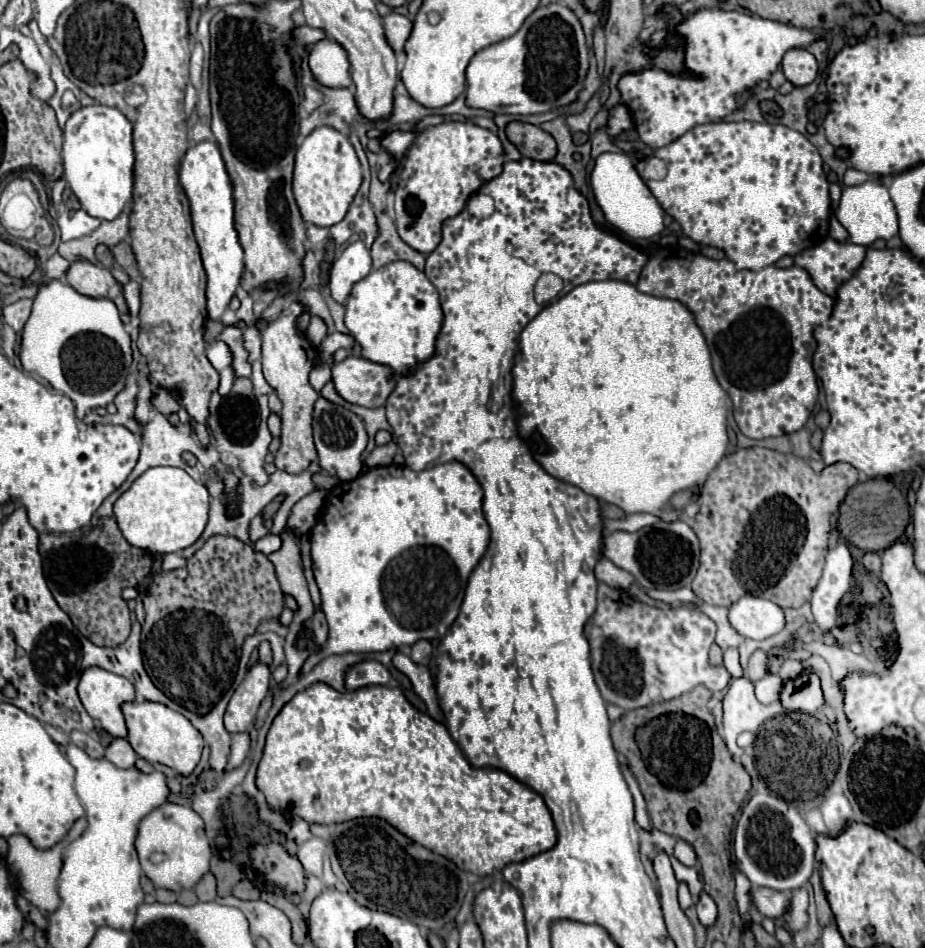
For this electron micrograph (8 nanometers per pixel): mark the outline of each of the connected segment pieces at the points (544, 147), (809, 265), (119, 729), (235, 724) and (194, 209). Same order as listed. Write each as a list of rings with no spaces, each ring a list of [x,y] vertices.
[[[512,122],[506,128],[506,134],[516,144],[516,148],[524,158],[532,158],[538,162],[554,162],[558,152],[556,140],[542,128],[532,124]]]
[[[826,238],[818,246],[794,256],[794,262],[812,276],[814,284],[824,290],[824,294],[834,296],[836,288],[856,272],[864,260],[864,252],[864,246],[850,242],[840,244],[832,238]]]
[[[88,668],[78,684],[78,694],[88,714],[100,720],[102,728],[114,738],[126,738],[126,722],[122,714],[124,702],[136,700],[136,690],[124,676],[102,668]]]
[[[264,662],[252,664],[252,668],[248,670],[246,678],[238,686],[238,690],[234,692],[234,696],[226,708],[224,724],[230,734],[246,732],[250,728],[262,700],[266,698],[266,694],[270,690],[270,678],[272,678],[270,664],[264,664]]]
[[[198,142],[188,148],[180,164],[180,184],[190,200],[192,227],[196,242],[200,246],[204,270],[208,276],[208,318],[220,320],[222,312],[228,308],[228,302],[240,286],[240,276],[244,270],[244,250],[238,242],[234,228],[234,190],[232,180],[228,178],[224,158],[216,142]]]

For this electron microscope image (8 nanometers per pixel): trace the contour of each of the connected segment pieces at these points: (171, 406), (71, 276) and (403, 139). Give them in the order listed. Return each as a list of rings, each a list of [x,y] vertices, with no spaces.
[[[154,388],[154,394],[152,394],[152,406],[156,410],[160,410],[164,416],[170,416],[174,412],[180,410],[180,402],[178,402],[178,396],[168,392],[168,390],[162,390],[162,388]]]
[[[86,260],[74,262],[66,274],[66,280],[70,282],[70,286],[90,298],[108,298],[112,300],[118,310],[120,310],[120,318],[124,324],[130,322],[130,314],[128,314],[128,306],[126,300],[122,296],[122,286],[114,280],[114,276],[110,274],[108,268],[100,268],[96,264],[90,264]]]
[[[372,128],[372,130],[368,132],[368,136],[370,136],[370,138],[382,136],[382,146],[384,146],[390,154],[394,154],[398,162],[402,160],[404,152],[410,148],[410,144],[412,144],[414,138],[416,138],[416,134],[412,134],[412,132],[392,132],[392,134],[384,134],[384,132],[376,130],[376,128]]]

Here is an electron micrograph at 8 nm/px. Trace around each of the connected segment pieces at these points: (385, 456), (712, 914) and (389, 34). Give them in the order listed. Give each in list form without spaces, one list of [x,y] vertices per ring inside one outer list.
[[[390,442],[390,444],[384,444],[384,446],[376,446],[372,450],[372,454],[364,460],[364,464],[368,468],[374,468],[374,466],[388,466],[392,464],[392,458],[396,454],[396,444]]]
[[[704,892],[700,894],[700,900],[698,900],[696,908],[698,908],[698,918],[704,926],[712,926],[716,922],[718,908],[716,908],[716,902],[708,894],[704,894]]]
[[[390,12],[388,16],[384,16],[384,36],[386,36],[386,40],[394,52],[404,50],[404,44],[408,40],[410,32],[412,32],[412,20],[410,18],[396,14],[396,12]]]

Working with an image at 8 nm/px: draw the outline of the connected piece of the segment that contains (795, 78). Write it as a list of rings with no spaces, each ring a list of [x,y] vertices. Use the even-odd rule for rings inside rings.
[[[792,48],[782,58],[782,72],[794,86],[808,86],[818,74],[818,62],[806,48]]]

